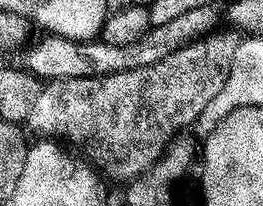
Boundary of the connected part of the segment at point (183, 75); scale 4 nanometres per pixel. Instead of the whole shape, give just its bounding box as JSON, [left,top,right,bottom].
[26,31,241,182]

